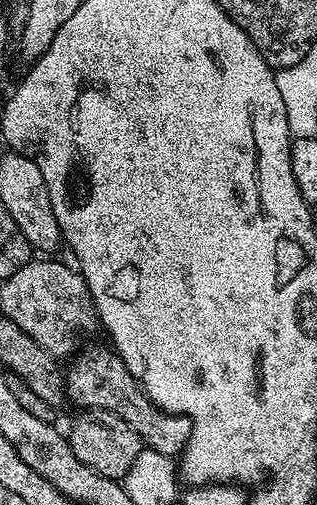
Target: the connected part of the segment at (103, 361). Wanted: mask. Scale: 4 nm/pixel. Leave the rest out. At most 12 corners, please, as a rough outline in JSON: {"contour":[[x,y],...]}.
{"contour":[[111,346],[66,367],[67,398],[109,411],[145,448],[179,456],[192,420],[163,411]]}

